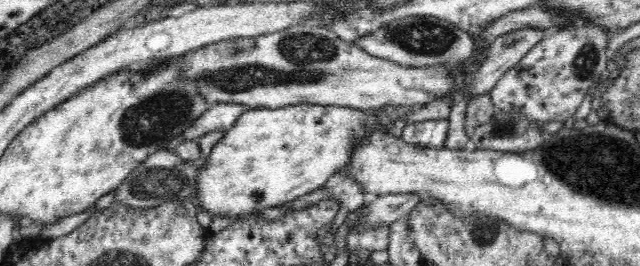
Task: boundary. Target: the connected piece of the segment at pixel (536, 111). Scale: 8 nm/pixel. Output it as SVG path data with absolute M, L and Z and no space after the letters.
M583 26L550 32L540 40L513 68L499 78L491 92L491 103L495 109L504 113L517 113L535 123L565 122L572 118L583 99L591 93L594 86L600 84L611 51L607 49L609 36L600 26Z

